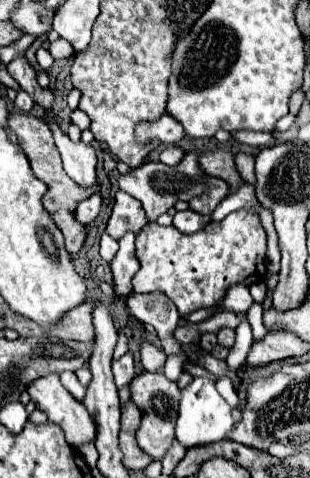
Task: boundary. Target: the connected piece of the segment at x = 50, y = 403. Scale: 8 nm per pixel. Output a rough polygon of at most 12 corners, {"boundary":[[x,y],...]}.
{"boundary":[[48,374],[26,388],[68,444],[94,438],[94,420]]}

